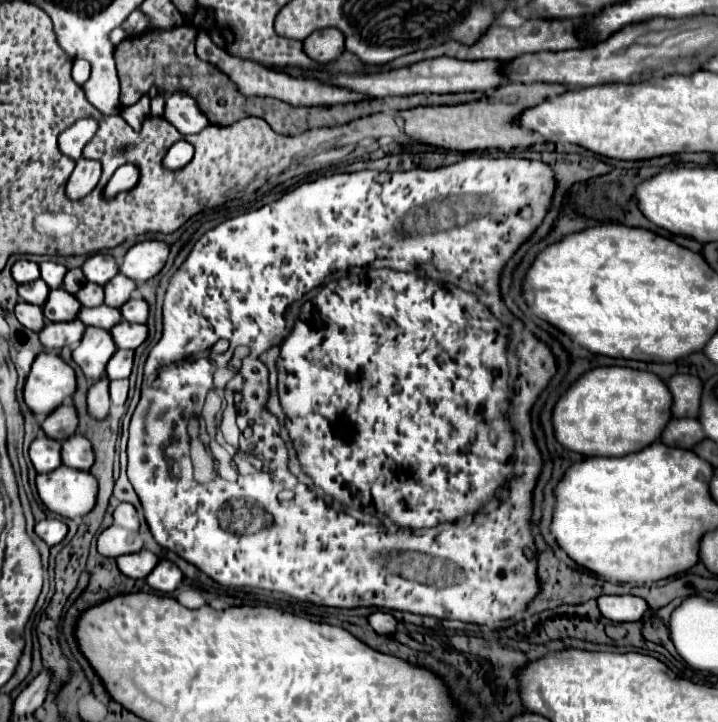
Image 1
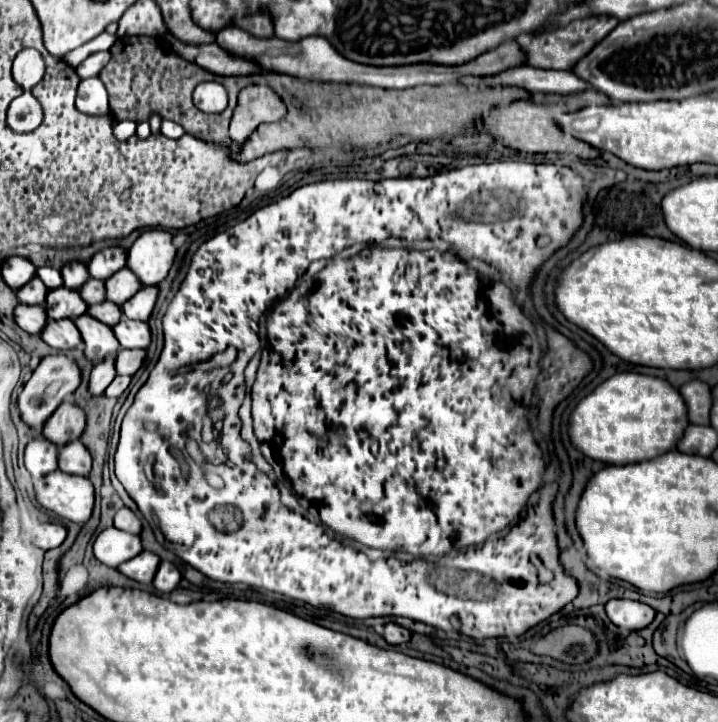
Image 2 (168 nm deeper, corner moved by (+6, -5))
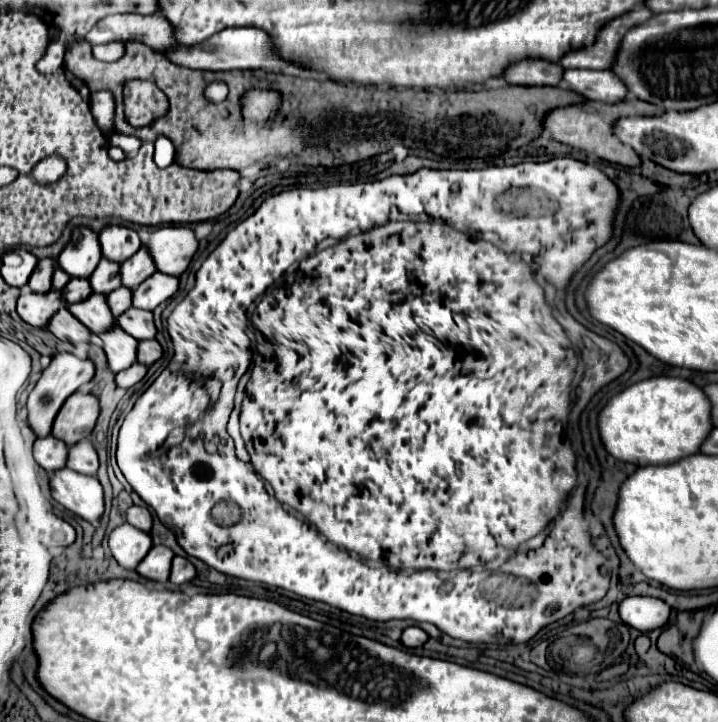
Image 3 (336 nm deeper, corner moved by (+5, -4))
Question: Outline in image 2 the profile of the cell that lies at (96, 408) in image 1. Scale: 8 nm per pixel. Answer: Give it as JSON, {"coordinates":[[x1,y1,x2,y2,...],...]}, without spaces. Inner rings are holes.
{"coordinates":[[108,357,106,361,94,365,94,369,90,373,90,383,88,383,90,395,92,397,104,395,104,389,112,383,114,377,116,377,116,373,114,373,114,357]]}

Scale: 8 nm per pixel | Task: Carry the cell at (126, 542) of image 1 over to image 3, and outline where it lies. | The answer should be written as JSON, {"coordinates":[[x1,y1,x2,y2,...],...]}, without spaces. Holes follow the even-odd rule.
{"coordinates":[[131,524,117,526,109,536,111,554,123,568,131,568,131,570,139,566,139,562,147,556,151,546,153,546,151,536]]}

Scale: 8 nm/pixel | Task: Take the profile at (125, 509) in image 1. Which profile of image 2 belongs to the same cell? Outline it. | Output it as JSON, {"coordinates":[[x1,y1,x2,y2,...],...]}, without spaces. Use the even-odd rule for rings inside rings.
{"coordinates":[[122,507,122,509,116,513,116,517,114,517,114,527,138,535,140,529,142,529,142,523,140,523,140,519,138,519,128,507]]}

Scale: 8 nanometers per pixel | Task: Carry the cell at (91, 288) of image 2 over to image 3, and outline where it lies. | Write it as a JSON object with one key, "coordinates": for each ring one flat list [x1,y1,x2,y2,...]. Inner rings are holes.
{"coordinates":[[101,258,99,266,95,268,95,272,91,274,91,288,93,292,103,292,103,294,109,294,113,292,115,288,121,286,121,276,119,276,119,262,111,262,111,260,105,260]]}

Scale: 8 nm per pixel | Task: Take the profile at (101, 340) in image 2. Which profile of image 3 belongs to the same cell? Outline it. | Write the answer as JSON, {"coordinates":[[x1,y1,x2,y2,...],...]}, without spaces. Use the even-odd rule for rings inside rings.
{"coordinates":[[91,294,87,300,71,304,69,312,79,318,93,334,105,332,111,328,111,324,115,324,115,318,107,306,107,296,103,294]]}

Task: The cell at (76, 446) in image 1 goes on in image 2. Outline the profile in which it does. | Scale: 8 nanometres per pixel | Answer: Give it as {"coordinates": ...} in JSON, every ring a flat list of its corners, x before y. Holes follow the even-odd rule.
{"coordinates":[[76,439,60,449,58,465,60,465,60,471,64,471,64,473,88,477,88,473,92,469,92,457,90,457,88,449]]}

